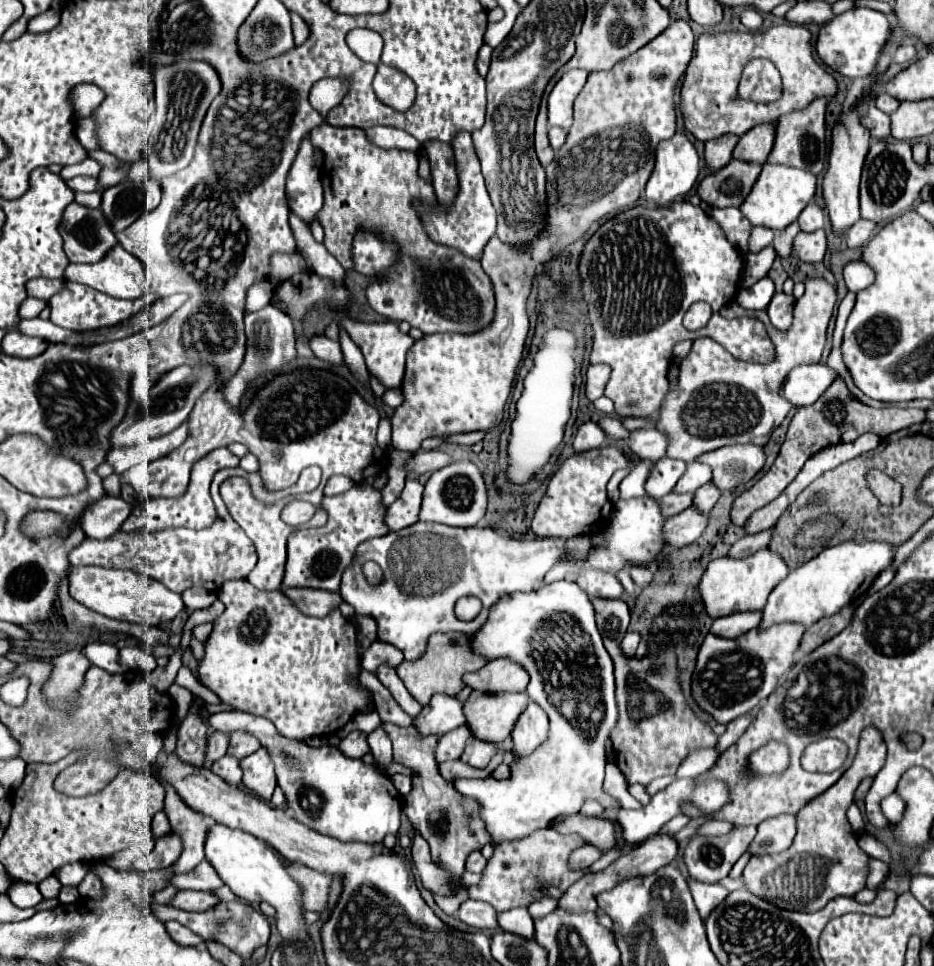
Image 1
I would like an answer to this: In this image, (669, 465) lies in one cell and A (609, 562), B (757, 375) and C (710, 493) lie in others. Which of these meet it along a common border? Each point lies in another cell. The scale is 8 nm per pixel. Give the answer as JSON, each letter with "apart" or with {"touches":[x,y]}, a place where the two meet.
{"A":{"touches":[652,496]},"B":{"touches":[676,458]},"C":"apart"}

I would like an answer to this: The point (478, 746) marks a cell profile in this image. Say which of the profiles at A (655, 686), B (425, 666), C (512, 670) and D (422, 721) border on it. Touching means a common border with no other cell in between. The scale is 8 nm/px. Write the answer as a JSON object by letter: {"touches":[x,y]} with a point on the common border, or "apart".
{"A":"apart","B":"apart","C":"apart","D":"apart"}

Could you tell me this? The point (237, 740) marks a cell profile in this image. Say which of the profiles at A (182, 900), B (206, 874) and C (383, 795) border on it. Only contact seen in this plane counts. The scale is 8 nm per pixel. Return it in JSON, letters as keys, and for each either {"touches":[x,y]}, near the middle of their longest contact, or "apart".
{"A":"apart","B":"apart","C":{"touches":[249,734]}}

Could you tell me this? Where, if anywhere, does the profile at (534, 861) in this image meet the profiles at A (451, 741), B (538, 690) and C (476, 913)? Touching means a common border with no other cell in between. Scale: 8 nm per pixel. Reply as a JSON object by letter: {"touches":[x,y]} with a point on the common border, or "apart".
{"A":"apart","B":{"touches":[522,837]},"C":{"touches":[485,902]}}

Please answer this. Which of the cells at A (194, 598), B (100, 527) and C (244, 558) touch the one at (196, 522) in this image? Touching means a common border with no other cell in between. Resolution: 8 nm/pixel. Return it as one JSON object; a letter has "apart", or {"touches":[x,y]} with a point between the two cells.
{"A":"apart","B":{"touches":[123,521]},"C":{"touches":[187,527]}}

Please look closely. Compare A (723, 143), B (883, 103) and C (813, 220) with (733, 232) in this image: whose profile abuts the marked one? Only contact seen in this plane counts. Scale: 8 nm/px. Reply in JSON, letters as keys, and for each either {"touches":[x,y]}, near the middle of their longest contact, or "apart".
{"A":"apart","B":"apart","C":"apart"}

